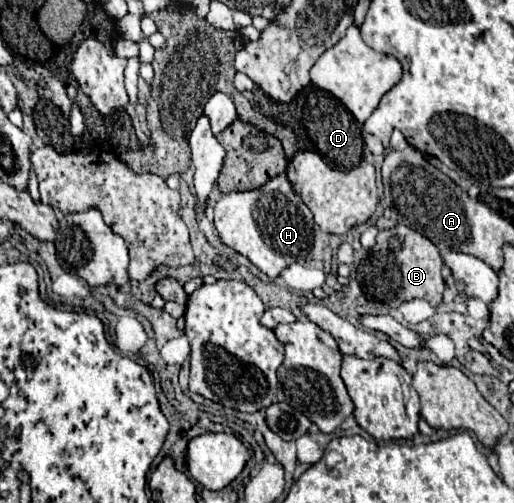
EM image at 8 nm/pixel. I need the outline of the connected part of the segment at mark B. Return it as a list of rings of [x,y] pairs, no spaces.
[[[396,224],[390,230],[378,232],[374,248],[370,248],[366,258],[358,266],[358,282],[366,296],[390,308],[398,308],[402,302],[412,298],[424,298],[432,306],[438,306],[446,288],[440,274],[442,264],[444,262],[438,248],[426,236],[404,224]]]

